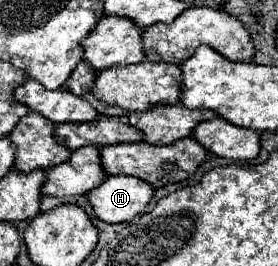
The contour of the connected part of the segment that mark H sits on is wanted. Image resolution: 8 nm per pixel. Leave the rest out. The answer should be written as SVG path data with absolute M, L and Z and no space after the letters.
M108 177L102 185L90 191L90 205L96 217L106 223L124 223L140 215L150 199L154 197L154 187L146 181L136 181L138 177Z

